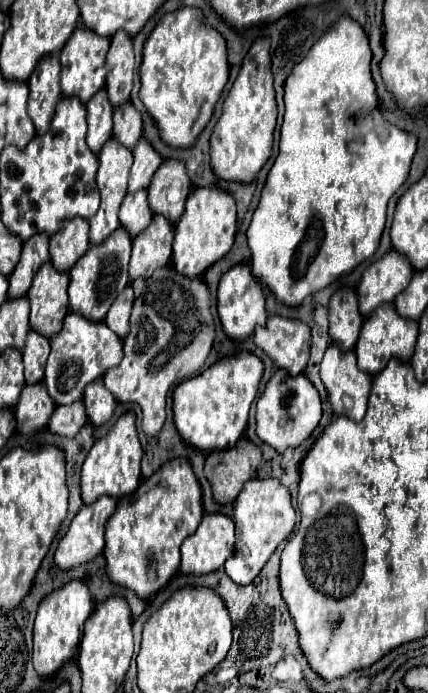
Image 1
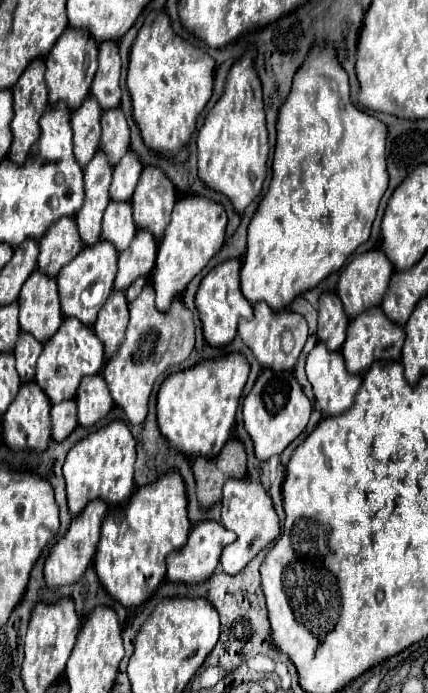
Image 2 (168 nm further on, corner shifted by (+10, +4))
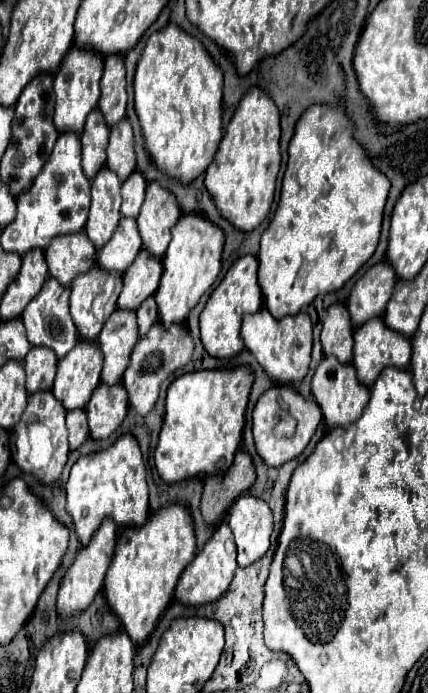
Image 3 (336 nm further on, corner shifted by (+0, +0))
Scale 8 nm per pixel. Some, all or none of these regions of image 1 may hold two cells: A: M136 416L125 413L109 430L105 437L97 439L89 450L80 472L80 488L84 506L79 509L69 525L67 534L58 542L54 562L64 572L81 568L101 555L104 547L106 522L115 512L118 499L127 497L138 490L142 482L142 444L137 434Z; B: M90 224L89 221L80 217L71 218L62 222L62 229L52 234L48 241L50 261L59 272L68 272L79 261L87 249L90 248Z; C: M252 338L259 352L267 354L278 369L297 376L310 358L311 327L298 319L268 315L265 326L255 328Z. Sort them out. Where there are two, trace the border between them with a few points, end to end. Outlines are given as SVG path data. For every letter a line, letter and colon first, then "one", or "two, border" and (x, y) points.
A: two, border (116, 500), (110, 495), (103, 494), (93, 503), (84, 505)
B: one
C: one

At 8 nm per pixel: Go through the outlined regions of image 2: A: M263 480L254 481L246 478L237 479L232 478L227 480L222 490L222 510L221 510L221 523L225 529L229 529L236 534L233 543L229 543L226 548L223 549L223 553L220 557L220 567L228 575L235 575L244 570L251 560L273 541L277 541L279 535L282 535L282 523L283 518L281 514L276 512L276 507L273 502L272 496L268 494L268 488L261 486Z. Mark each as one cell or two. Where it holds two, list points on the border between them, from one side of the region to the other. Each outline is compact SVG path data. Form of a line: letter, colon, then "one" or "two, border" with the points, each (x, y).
A: one

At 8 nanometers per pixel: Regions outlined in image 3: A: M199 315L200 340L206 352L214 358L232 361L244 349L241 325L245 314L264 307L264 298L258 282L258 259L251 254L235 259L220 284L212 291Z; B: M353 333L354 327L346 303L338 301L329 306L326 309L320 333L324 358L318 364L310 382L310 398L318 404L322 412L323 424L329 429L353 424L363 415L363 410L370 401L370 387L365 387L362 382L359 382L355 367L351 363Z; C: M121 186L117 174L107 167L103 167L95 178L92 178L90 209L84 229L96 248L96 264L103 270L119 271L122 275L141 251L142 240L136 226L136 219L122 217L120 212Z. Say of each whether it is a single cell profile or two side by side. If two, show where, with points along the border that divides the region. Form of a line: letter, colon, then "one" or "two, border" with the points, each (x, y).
A: one
B: two, border (324, 355), (334, 355), (342, 362), (350, 362)
C: two, border (121, 216), (108, 240), (96, 251)

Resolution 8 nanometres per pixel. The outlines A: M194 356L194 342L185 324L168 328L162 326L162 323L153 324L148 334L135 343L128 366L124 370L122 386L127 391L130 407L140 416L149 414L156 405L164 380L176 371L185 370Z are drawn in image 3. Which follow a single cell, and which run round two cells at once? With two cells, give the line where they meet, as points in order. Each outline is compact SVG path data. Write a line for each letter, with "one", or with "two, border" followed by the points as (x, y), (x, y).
A: one

